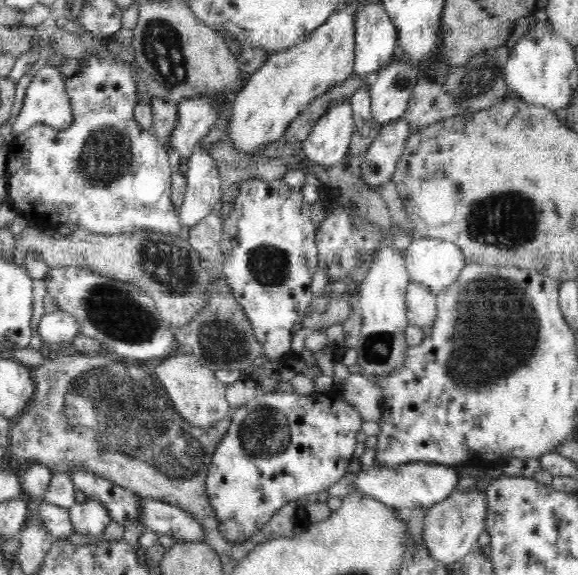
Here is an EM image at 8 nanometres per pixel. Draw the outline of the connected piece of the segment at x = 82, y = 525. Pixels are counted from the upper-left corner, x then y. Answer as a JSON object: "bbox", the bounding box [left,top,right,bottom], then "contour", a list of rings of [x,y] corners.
{"bbox":[69,499,111,537],"contour":[[[87,499],[85,503],[69,508],[69,519],[75,527],[75,532],[102,537],[105,528],[111,522],[111,515],[103,504]]]}

